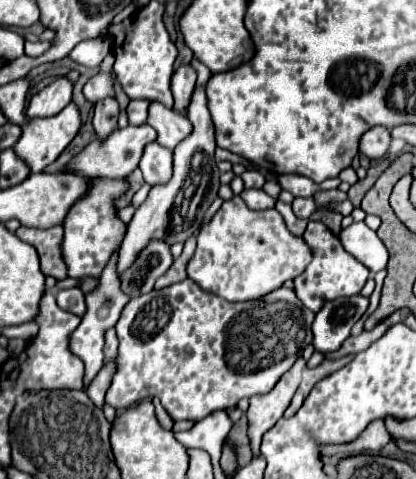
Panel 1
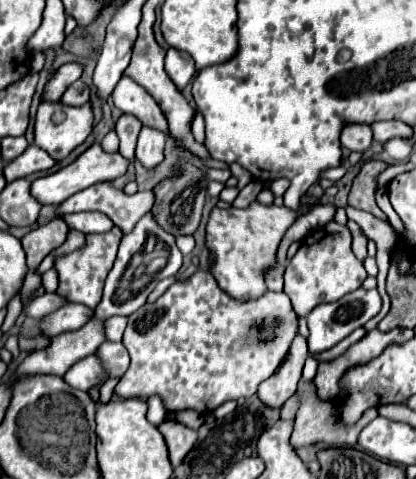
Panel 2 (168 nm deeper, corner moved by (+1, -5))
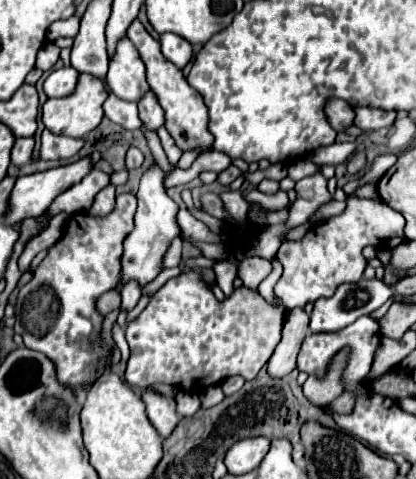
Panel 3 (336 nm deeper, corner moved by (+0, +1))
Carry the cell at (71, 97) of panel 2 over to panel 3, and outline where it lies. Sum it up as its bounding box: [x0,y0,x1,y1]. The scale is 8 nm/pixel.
[44,66,78,98]

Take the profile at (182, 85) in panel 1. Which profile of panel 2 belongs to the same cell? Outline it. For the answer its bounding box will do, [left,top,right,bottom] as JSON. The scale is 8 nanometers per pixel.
[165,48,195,90]

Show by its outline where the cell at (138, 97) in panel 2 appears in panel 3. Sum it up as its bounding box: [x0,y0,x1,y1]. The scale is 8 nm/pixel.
[106,38,148,102]

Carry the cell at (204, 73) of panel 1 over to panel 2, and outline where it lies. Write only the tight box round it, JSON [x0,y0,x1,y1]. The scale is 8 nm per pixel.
[192,109,205,144]

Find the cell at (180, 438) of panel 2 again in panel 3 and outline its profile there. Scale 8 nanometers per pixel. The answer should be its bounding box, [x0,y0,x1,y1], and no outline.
[142,390,182,438]

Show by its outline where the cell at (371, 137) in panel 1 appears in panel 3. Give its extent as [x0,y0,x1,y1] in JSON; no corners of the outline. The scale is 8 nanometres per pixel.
[326,100,354,132]

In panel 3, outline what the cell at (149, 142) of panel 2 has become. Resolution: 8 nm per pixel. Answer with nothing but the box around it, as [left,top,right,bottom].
[138,92,166,132]

